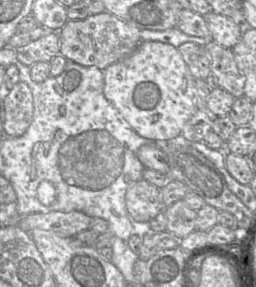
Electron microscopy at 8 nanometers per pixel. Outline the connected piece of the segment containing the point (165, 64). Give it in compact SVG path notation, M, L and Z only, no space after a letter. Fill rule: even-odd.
M142 41L128 56L104 72L104 95L126 122L152 141L179 140L186 123L196 112L196 79L179 48L158 41Z

